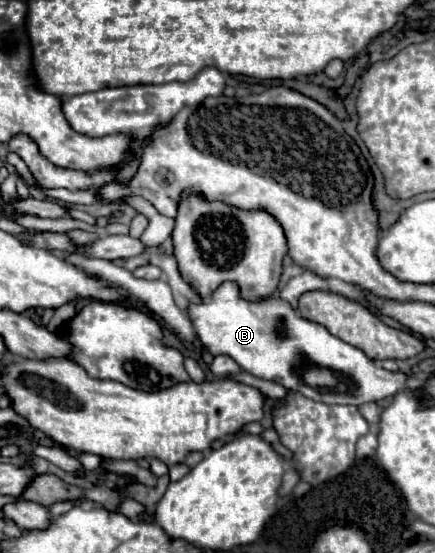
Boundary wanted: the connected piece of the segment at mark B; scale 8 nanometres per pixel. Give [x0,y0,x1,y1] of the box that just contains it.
[189,282,409,406]

